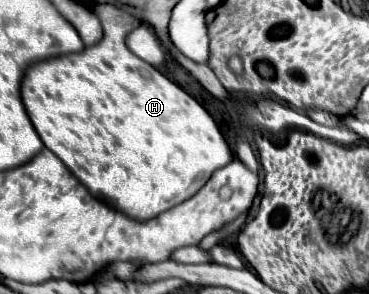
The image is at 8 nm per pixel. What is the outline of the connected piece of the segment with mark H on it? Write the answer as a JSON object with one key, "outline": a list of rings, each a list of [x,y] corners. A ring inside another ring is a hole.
{"outline":[[[109,21],[105,37],[97,45],[29,67],[21,95],[45,147],[67,165],[89,193],[103,203],[117,203],[117,209],[135,221],[147,221],[195,195],[213,171],[227,165],[233,155],[207,109],[153,65],[131,53],[125,37],[127,25]]]}

